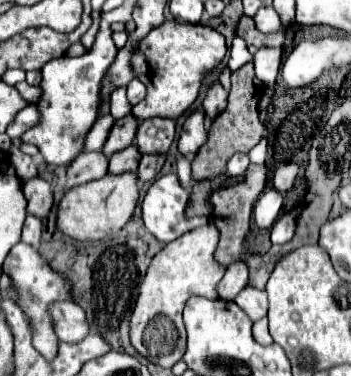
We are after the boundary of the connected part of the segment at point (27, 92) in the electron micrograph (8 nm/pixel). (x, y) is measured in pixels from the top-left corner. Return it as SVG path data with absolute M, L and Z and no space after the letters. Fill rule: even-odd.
M22 82L22 84L16 84L16 90L18 90L20 96L22 96L24 100L28 100L28 102L40 98L40 88L38 88L38 86L30 86L30 84Z

